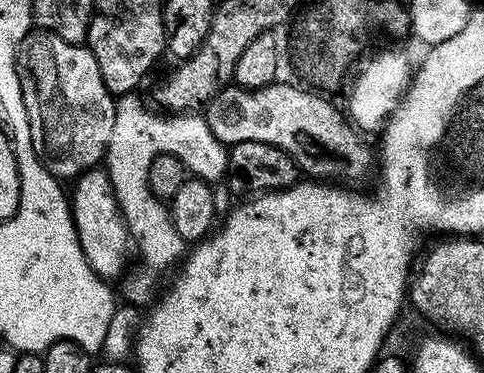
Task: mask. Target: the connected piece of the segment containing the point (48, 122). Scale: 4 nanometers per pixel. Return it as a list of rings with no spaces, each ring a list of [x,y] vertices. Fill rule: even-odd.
[[[34,28],[24,36],[16,52],[16,68],[20,76],[24,108],[28,112],[28,124],[32,128],[32,148],[36,148],[36,156],[44,164],[44,168],[48,168],[48,172],[52,172],[60,180],[74,180],[86,170],[95,169],[103,161],[108,136],[112,136],[116,105],[115,95],[104,88],[100,68],[96,68],[96,56],[92,56],[85,45],[68,44],[60,40],[60,36]]]

